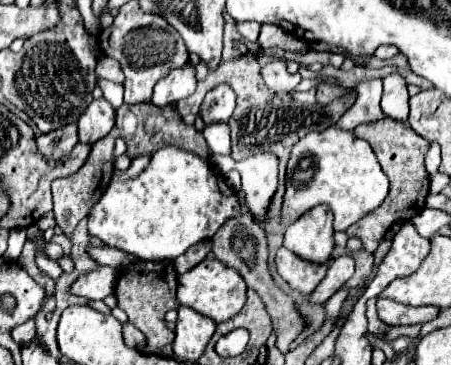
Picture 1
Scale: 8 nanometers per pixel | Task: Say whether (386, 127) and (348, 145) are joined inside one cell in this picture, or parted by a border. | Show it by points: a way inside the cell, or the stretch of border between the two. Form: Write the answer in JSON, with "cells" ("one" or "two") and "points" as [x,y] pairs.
{"cells":"two","points":[[352,225],[382,205],[390,188],[389,179],[383,172],[371,145],[367,141],[358,139],[352,131]]}

